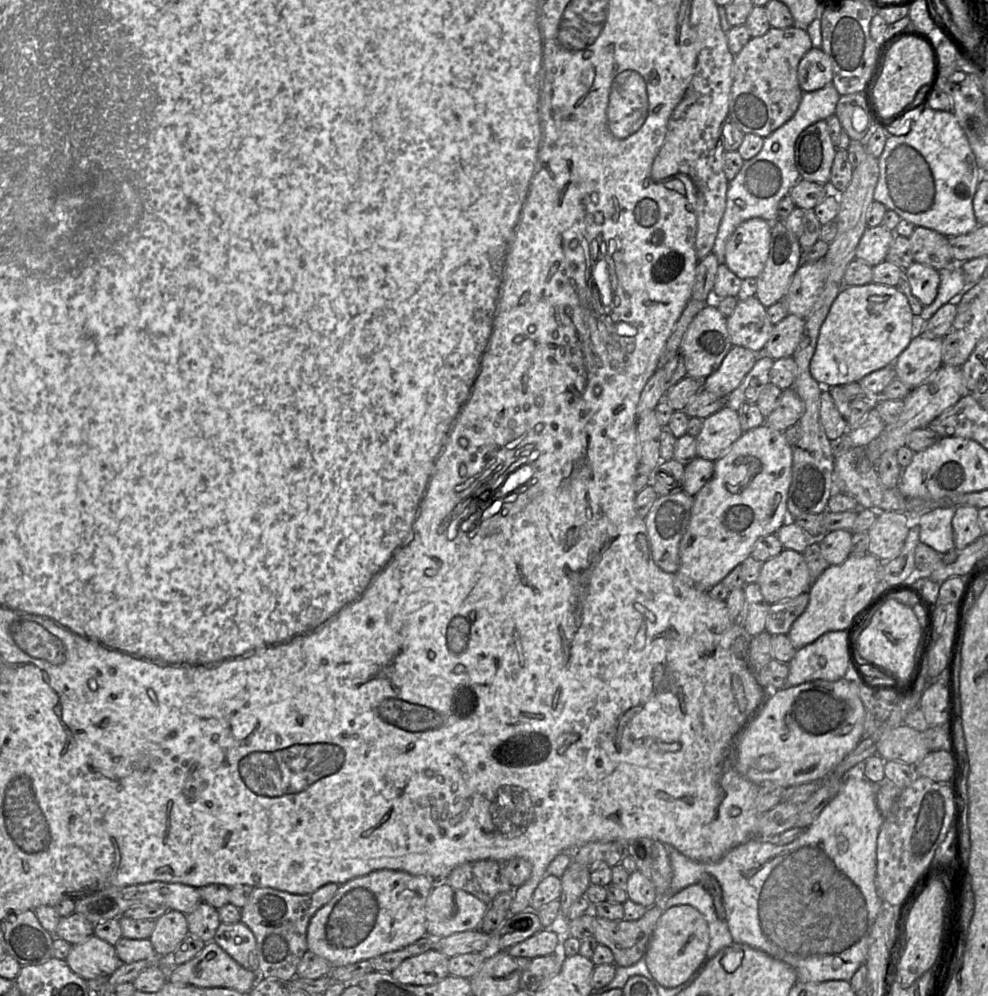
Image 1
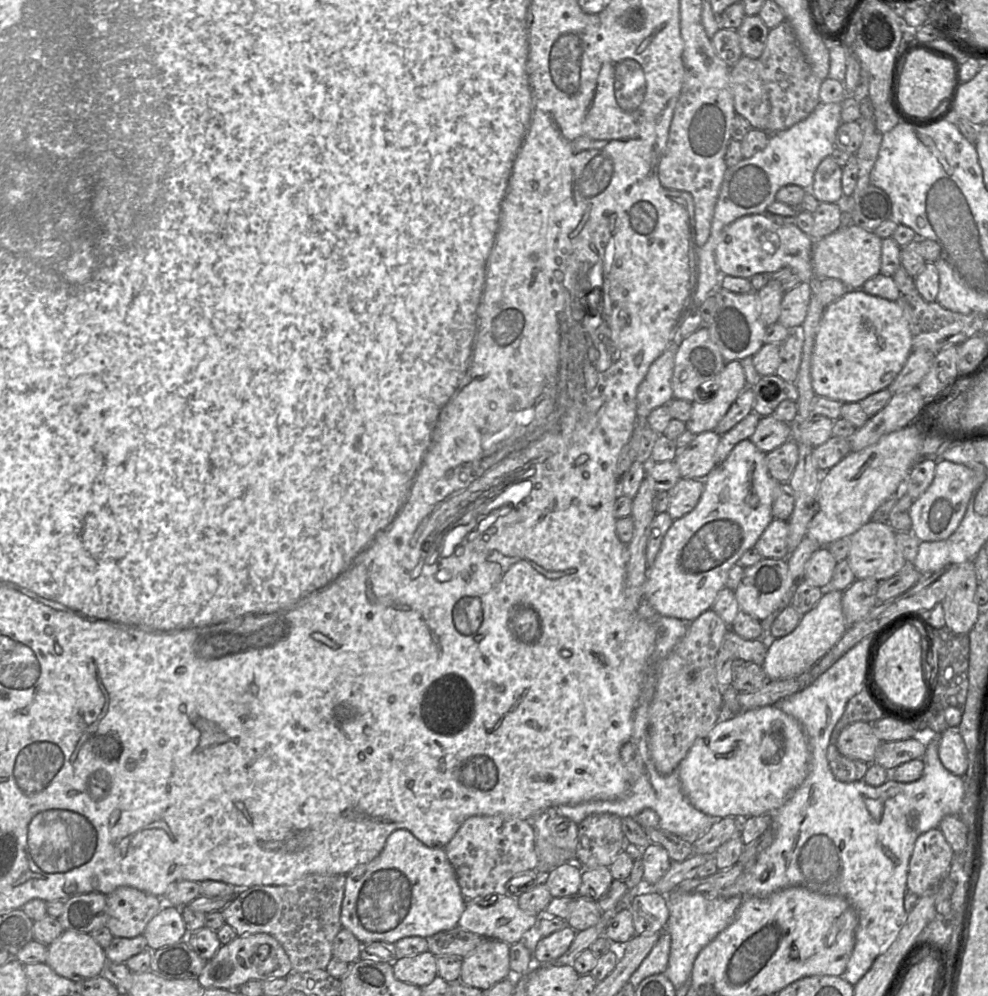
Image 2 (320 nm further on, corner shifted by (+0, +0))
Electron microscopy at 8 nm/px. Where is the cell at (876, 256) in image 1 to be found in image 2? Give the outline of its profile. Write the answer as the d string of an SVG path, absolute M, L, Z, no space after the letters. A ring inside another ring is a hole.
M855 224L843 225L825 237L814 239L812 247L812 269L815 278L834 278L842 281L848 289L861 289L867 280L880 273L882 240L874 231L868 231Z

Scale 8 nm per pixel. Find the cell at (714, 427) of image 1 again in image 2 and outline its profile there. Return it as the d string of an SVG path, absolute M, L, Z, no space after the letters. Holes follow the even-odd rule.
M716 431L697 434L674 459L682 478L704 480L716 466L716 451L720 441Z

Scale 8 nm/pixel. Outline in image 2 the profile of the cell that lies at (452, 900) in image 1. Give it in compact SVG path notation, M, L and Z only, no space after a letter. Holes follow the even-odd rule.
M507 894L490 896L487 900L467 900L458 927L478 934L483 939L495 939L509 945L519 942L529 930L534 930L538 917L521 910L517 897Z

